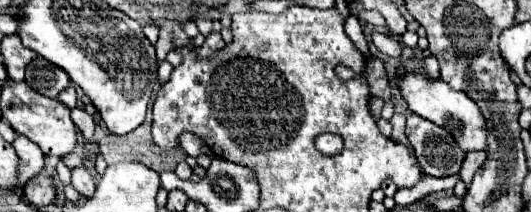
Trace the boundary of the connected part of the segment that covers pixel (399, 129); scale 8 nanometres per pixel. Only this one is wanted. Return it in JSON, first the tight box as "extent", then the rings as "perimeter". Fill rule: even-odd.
{"extent":[390,109,412,152],"perimeter":[[[408,109],[406,112],[392,116],[392,120],[390,120],[390,124],[392,124],[392,136],[390,136],[390,138],[392,138],[394,142],[398,142],[398,144],[404,144],[404,146],[412,152],[412,146],[410,146],[406,134],[404,134],[404,120],[406,120],[410,114],[412,114],[412,112]]]}

